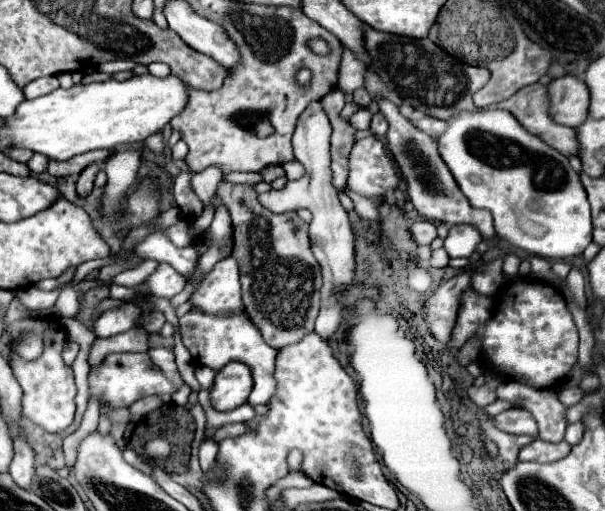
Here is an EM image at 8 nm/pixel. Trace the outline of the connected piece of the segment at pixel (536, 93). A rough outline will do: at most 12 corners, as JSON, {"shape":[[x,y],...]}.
{"shape":[[547,86],[521,88],[501,102],[543,142],[579,156],[577,130],[549,116]]}

